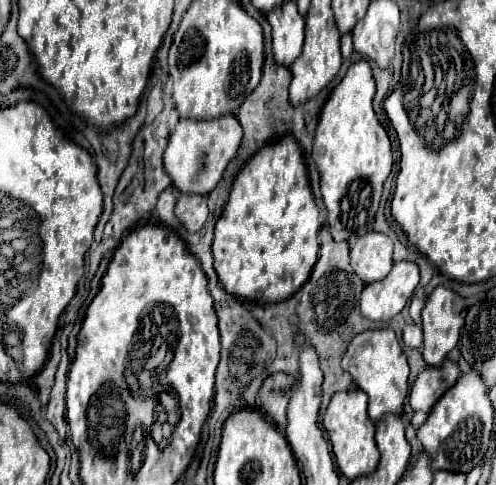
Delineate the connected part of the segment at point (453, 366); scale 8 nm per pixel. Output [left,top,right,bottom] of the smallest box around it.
[410,360,460,412]

